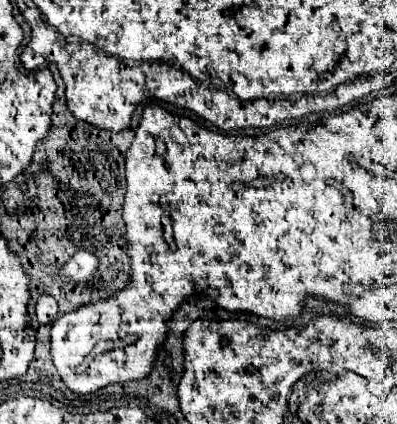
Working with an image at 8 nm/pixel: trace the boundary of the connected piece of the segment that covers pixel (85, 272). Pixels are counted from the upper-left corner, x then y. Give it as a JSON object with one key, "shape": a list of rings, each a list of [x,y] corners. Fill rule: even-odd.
{"shape":[[[79,250],[77,256],[73,256],[73,260],[69,260],[67,264],[63,264],[59,270],[57,270],[57,276],[61,278],[67,278],[67,280],[73,280],[73,282],[85,282],[85,280],[91,280],[99,268],[97,264],[97,256],[87,252],[87,250]]]}

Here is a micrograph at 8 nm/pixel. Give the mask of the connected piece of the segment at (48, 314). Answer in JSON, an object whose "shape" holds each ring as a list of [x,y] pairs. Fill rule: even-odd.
{"shape":[[[41,292],[35,304],[35,312],[37,312],[37,320],[41,324],[49,324],[57,318],[57,300],[49,294],[49,292]]]}

